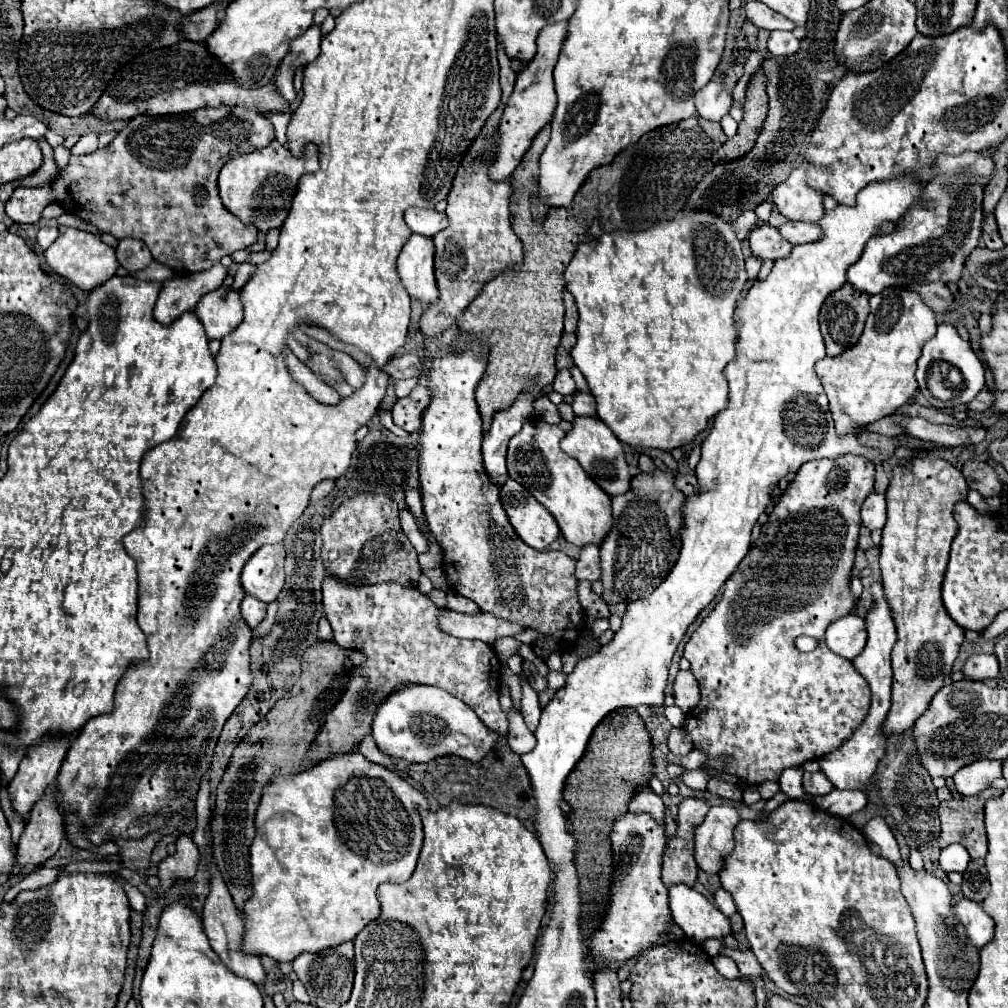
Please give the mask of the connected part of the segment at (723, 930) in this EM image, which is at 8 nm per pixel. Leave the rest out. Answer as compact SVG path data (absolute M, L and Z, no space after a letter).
M670 887L670 913L694 943L704 943L706 939L724 941L732 933L728 917L692 887Z

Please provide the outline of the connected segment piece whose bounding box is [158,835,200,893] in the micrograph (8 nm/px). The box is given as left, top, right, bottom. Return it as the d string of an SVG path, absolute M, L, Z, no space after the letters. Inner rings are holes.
M182 835L176 841L176 855L168 855L158 865L158 877L160 877L160 889L158 893L164 893L172 887L174 879L184 877L190 879L196 873L196 865L200 861L198 847L192 843L192 835Z

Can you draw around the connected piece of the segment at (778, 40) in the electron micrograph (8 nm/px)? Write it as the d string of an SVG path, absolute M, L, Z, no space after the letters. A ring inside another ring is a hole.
M772 31L768 39L768 51L778 57L792 55L800 49L800 39L792 31Z

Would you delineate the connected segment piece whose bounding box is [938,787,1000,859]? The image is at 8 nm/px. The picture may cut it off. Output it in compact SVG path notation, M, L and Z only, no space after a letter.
M984 789L976 797L964 797L960 801L942 801L938 815L942 821L940 847L960 843L972 859L984 859L988 853L988 839L984 829L984 803L998 797L998 789Z

